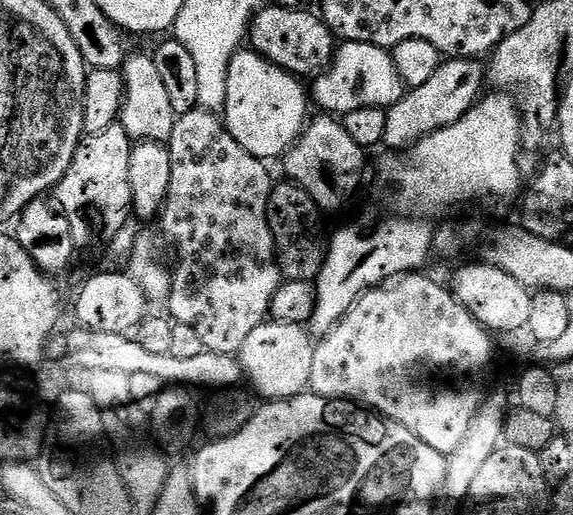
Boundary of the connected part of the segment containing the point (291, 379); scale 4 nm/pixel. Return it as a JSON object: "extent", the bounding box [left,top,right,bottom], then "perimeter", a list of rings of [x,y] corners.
{"extent":[238,320,316,402],"perimeter":[[[266,320],[258,328],[254,328],[250,336],[246,336],[238,357],[246,382],[261,394],[261,399],[277,402],[308,390],[315,351],[316,342],[305,327]]]}

